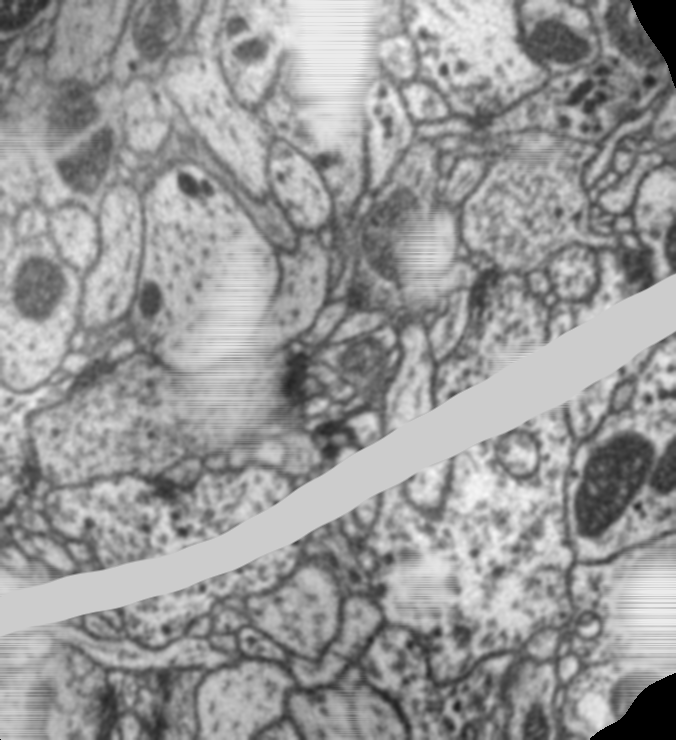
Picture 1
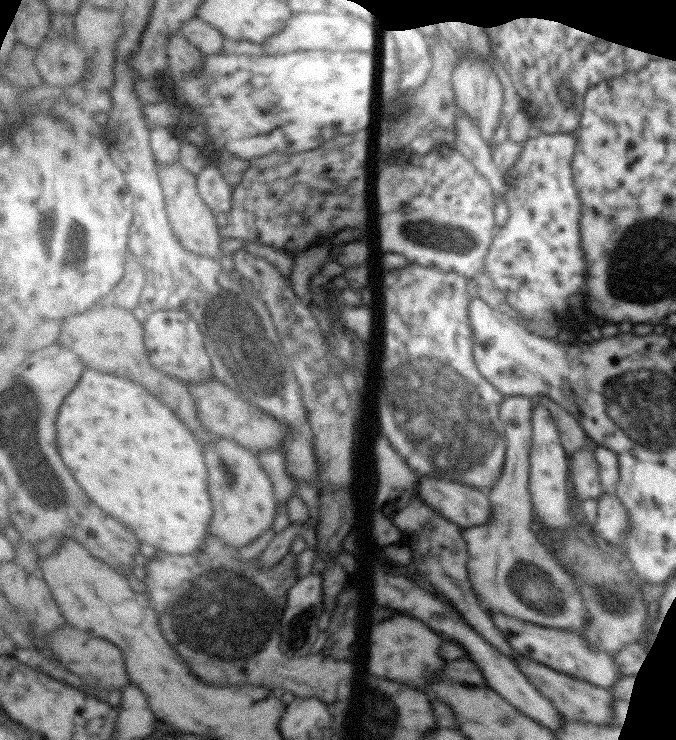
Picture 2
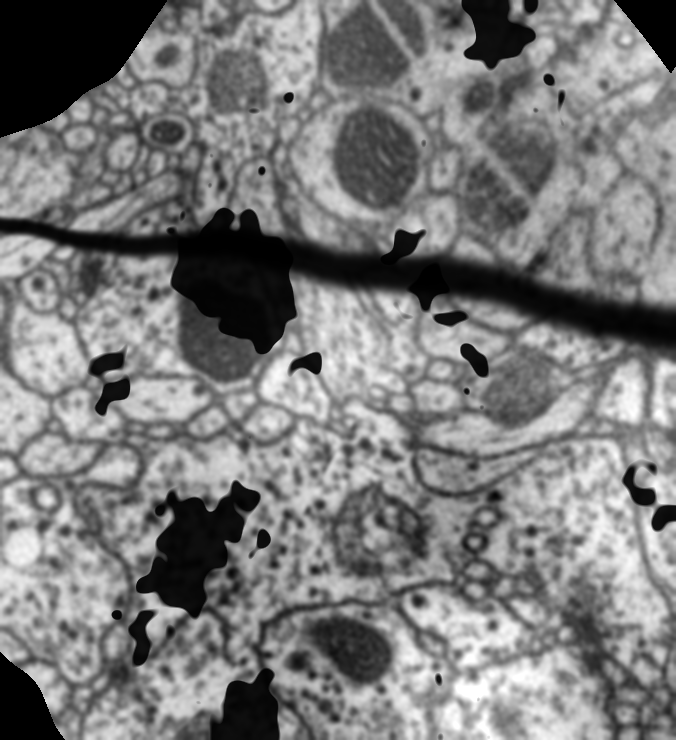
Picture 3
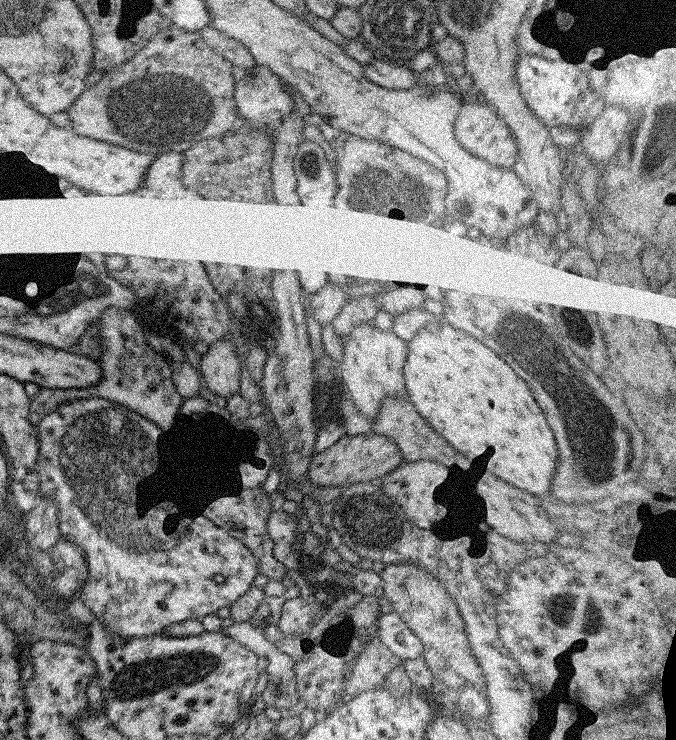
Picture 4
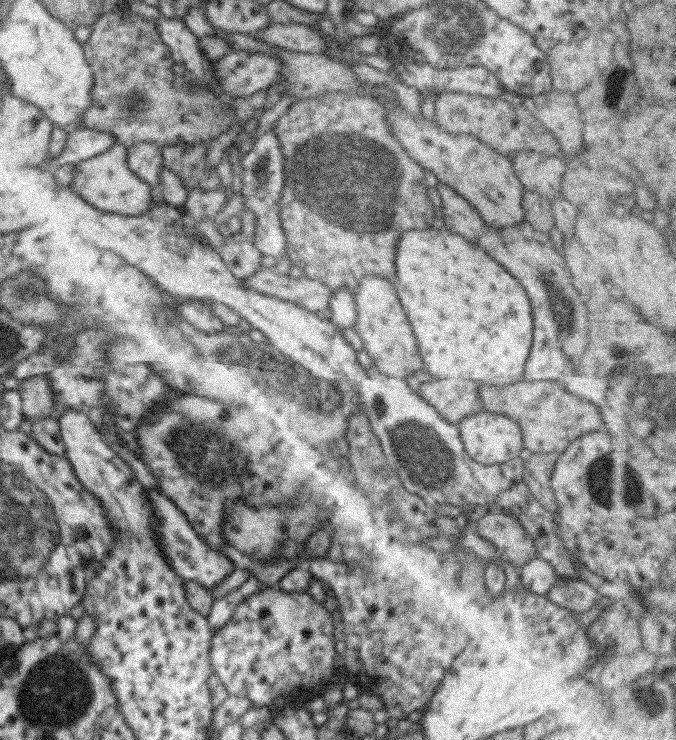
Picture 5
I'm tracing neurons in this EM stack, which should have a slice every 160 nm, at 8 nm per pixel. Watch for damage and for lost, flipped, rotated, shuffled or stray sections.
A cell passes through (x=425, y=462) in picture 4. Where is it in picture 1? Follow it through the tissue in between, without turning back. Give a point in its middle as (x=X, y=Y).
(x=297, y=187)

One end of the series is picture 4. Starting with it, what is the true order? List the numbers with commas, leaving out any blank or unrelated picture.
4, 2, 5, 1, 3

